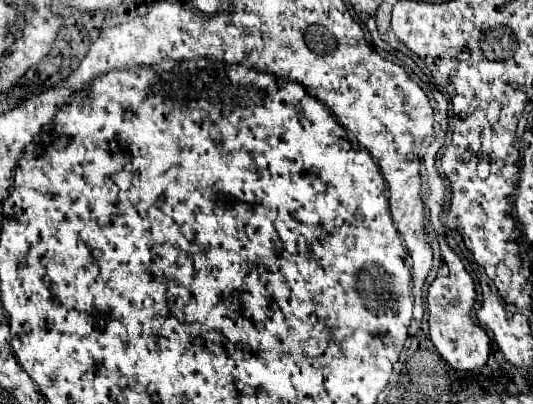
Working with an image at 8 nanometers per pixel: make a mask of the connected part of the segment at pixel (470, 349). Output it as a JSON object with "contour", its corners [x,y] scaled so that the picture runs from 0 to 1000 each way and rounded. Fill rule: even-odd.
{"contour":[[[805,436],[805,515],[809,515],[809,540],[812,540],[812,564],[824,584],[824,604],[827,604],[827,668],[820,673],[820,688],[812,693],[812,703],[805,708],[801,723],[801,777],[805,777],[805,832],[816,851],[816,861],[824,866],[824,876],[854,911],[854,916],[891,916],[899,906],[906,906],[914,896],[917,881],[917,832],[910,827],[906,812],[899,812],[891,802],[891,792],[884,787],[884,767],[891,757],[895,728],[891,728],[891,703],[887,688],[880,683],[880,673],[872,668],[869,649],[861,644],[861,634],[839,609],[835,599],[835,564],[824,545],[824,525],[827,525],[827,505],[835,490],[835,455],[824,436]]]}

